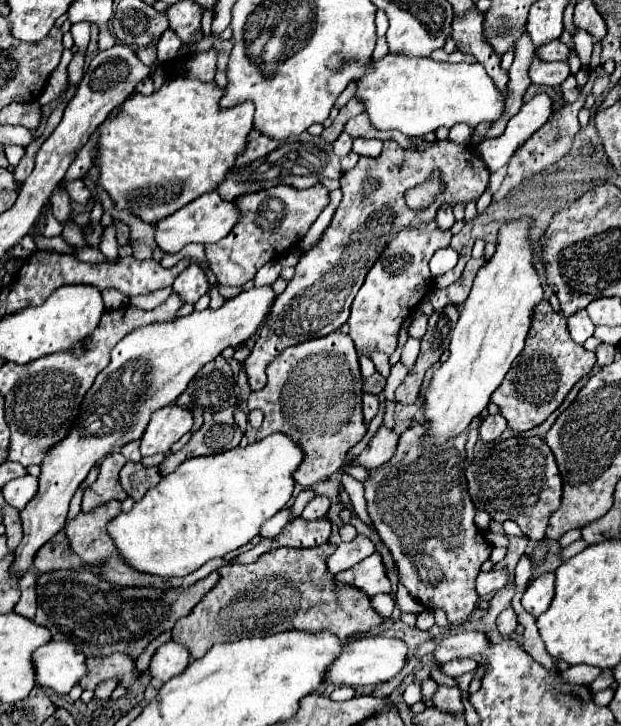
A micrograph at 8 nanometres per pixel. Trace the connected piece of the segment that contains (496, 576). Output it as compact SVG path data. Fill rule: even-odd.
M500 568L496 572L494 570L492 572L480 572L478 578L476 578L476 592L480 596L496 592L506 584L506 578L508 578L508 570L506 568Z

